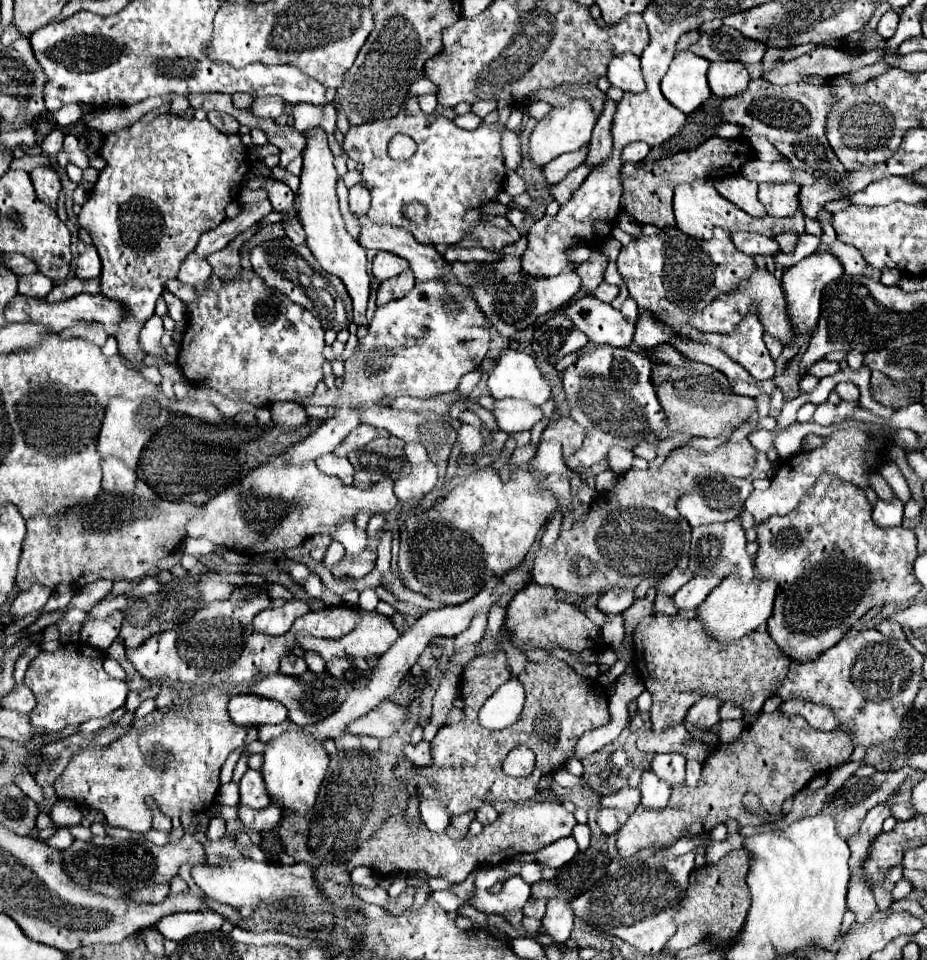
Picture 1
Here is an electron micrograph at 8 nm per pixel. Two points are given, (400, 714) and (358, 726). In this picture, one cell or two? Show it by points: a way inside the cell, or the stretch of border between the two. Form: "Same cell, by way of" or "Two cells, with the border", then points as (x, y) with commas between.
Same cell, by way of (379, 723)

